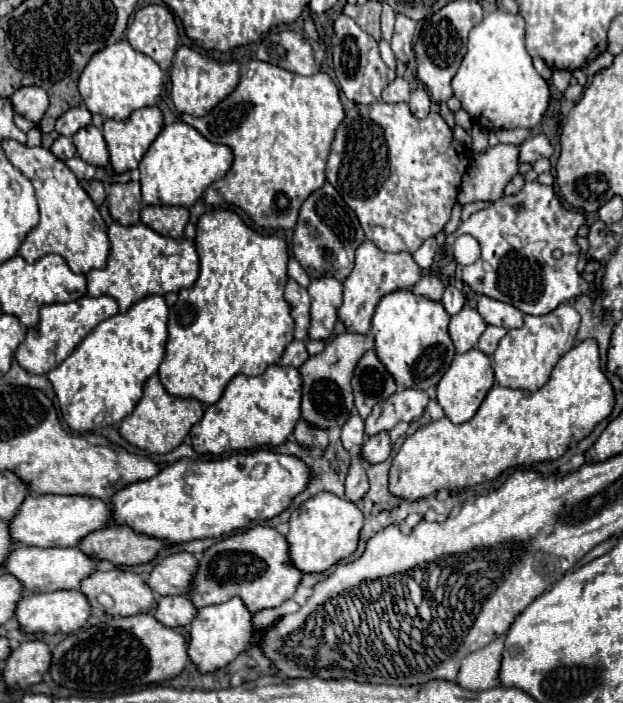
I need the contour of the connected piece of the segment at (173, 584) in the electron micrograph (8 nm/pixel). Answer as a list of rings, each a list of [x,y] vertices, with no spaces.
[[[188,552],[166,556],[154,566],[146,584],[160,596],[164,594],[186,594],[190,588],[192,572],[196,570],[196,558]]]

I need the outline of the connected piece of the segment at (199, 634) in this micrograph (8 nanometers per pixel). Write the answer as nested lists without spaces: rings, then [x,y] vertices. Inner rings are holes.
[[[230,598],[228,602],[214,604],[214,606],[204,606],[196,614],[196,618],[190,624],[192,628],[190,628],[188,656],[200,674],[208,674],[208,672],[216,672],[216,670],[224,668],[240,652],[246,650],[248,640],[254,632],[250,618],[252,618],[252,614],[244,608],[244,602],[240,598]]]

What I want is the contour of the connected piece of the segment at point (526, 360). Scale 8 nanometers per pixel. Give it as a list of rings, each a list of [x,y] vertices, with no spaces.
[[[560,304],[554,312],[544,316],[524,316],[524,326],[516,330],[508,330],[508,334],[500,340],[498,350],[494,352],[494,374],[496,382],[504,388],[518,388],[536,392],[542,388],[554,364],[574,348],[576,332],[580,326],[580,316],[574,306]]]

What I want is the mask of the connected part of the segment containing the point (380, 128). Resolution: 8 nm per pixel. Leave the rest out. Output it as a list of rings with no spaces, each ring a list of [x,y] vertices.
[[[376,102],[376,104],[370,104],[370,106],[364,106],[364,104],[356,104],[350,112],[346,112],[346,118],[342,120],[342,124],[338,126],[336,130],[336,136],[334,136],[334,142],[332,142],[332,150],[330,150],[330,158],[328,158],[328,168],[326,168],[326,180],[338,190],[338,194],[344,198],[344,202],[356,212],[358,220],[362,220],[362,228],[364,228],[364,234],[370,242],[374,242],[380,250],[384,252],[410,252],[414,254],[424,240],[432,238],[432,236],[438,236],[444,228],[444,224],[450,220],[450,214],[452,214],[452,206],[456,204],[456,194],[458,194],[458,188],[460,188],[460,182],[462,182],[462,176],[466,174],[470,166],[470,156],[462,156],[462,146],[458,146],[452,138],[452,130],[448,128],[448,124],[442,120],[440,114],[428,114],[424,120],[418,120],[410,108],[406,104],[384,104],[384,102]]]

